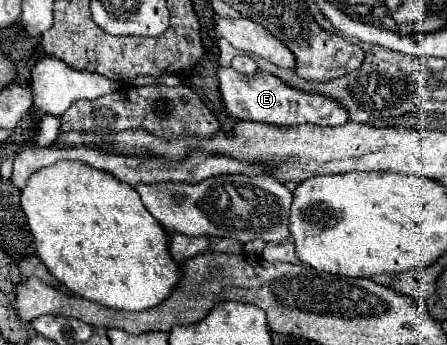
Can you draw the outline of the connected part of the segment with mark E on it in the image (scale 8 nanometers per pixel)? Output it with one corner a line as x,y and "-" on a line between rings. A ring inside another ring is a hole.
229,66
229,68
219,68
217,78
219,78
221,102
227,114
233,118
251,120
251,122
269,122
277,126
295,126
303,122
337,126
349,122
345,106
341,106
341,102
335,102
335,98
321,98
321,94
305,94
303,90
293,90
293,86
285,86
281,78
269,72
259,70
251,76
243,76

